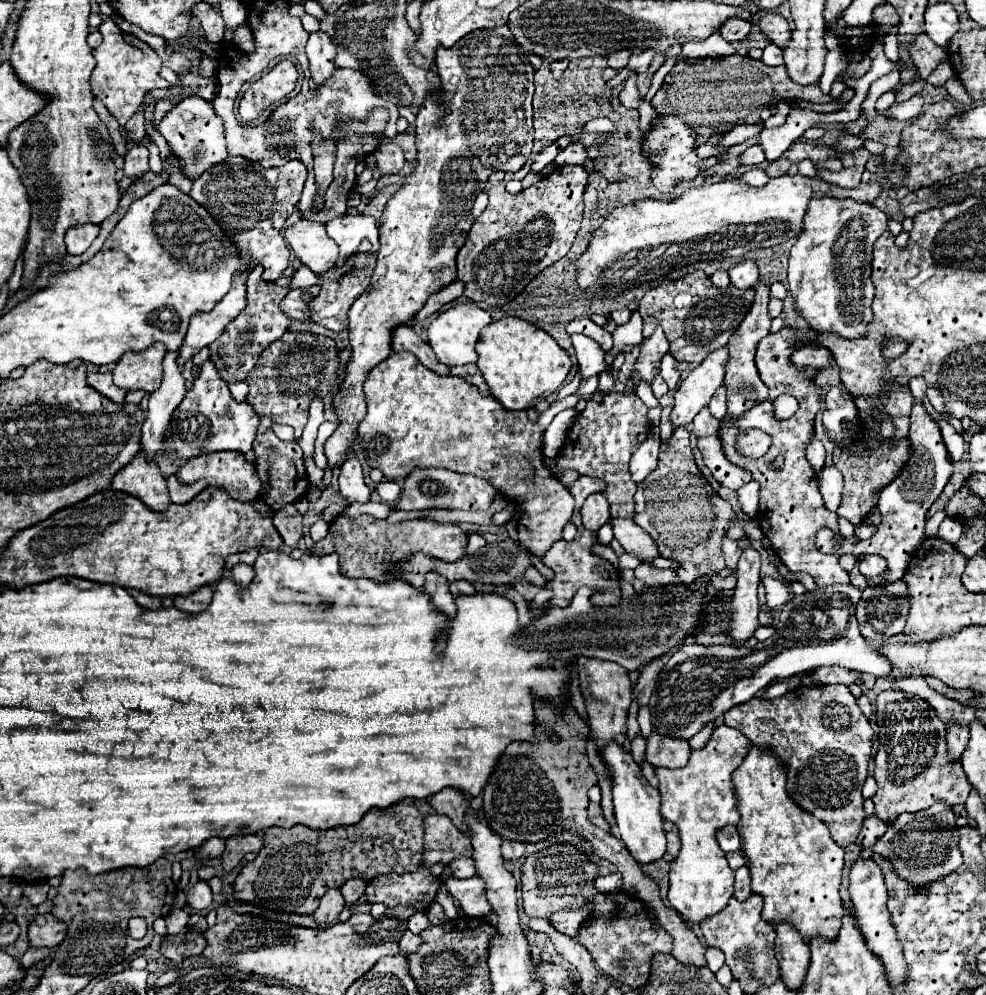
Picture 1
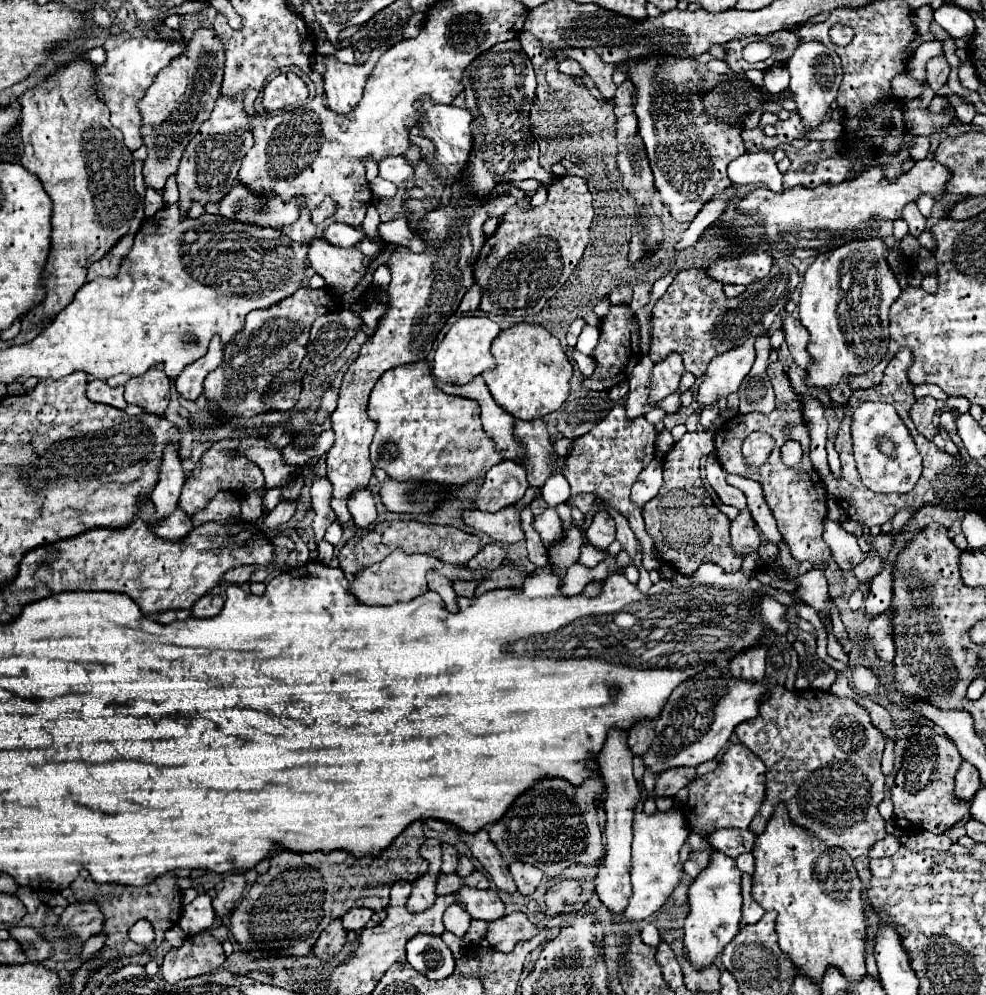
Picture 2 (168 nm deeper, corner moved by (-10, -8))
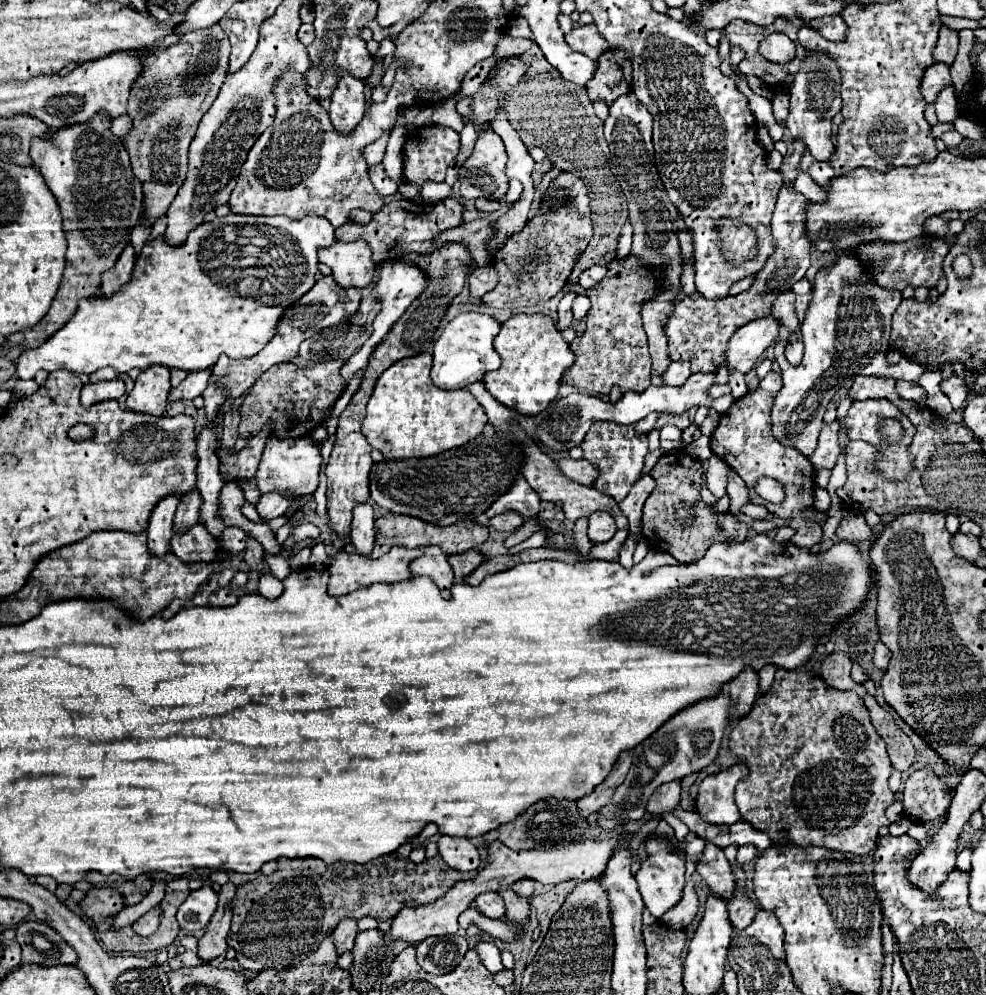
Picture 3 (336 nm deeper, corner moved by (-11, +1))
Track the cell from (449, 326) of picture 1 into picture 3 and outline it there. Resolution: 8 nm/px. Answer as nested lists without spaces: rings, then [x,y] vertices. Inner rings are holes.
[[[477,312],[457,314],[443,330],[433,350],[431,380],[441,390],[467,388],[473,382],[481,382],[483,376],[501,366],[501,358],[493,348],[493,340],[499,334],[499,322],[491,316]]]

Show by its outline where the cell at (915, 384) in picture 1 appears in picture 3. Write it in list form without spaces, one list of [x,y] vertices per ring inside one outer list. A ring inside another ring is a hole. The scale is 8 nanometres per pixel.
[[[849,254],[837,256],[835,264],[831,264],[827,272],[817,274],[811,294],[813,300],[801,326],[805,344],[803,362],[799,366],[779,362],[783,386],[771,408],[773,436],[781,444],[795,446],[795,450],[803,452],[803,456],[811,456],[811,452],[817,448],[827,402],[831,402],[841,388],[841,380],[851,380],[859,374],[917,382],[925,372],[921,364],[915,364],[907,358],[901,358],[897,364],[887,362],[885,354],[889,350],[891,316],[903,296],[897,290],[879,288],[867,276],[865,264],[861,264],[857,258]]]

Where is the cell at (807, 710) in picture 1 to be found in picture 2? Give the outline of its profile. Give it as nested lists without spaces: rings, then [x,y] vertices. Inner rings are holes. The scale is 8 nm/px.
[[[774,685],[760,705],[758,715],[752,721],[744,721],[736,729],[738,739],[756,753],[766,765],[766,799],[756,813],[750,829],[758,835],[766,827],[774,805],[784,801],[790,819],[810,829],[830,847],[842,847],[856,859],[868,855],[870,847],[886,835],[884,819],[878,813],[878,803],[884,799],[884,773],[880,769],[884,741],[878,729],[870,721],[870,713],[862,709],[854,699],[840,698],[828,691],[808,689],[802,693],[786,693],[786,687]]]

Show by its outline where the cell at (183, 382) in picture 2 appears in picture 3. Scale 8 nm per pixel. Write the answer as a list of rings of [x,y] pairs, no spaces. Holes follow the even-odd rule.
[[[199,370],[199,372],[187,374],[187,378],[169,392],[169,402],[193,400],[195,396],[201,396],[201,392],[207,386],[207,380],[209,380],[209,370]]]

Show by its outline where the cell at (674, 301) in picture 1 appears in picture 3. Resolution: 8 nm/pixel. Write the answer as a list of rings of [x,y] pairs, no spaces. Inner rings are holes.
[[[793,140],[793,152],[791,152],[791,156],[787,156],[783,160],[783,164],[779,168],[783,172],[785,184],[779,192],[777,208],[773,212],[773,222],[771,222],[773,236],[777,238],[777,248],[775,248],[775,254],[765,262],[765,268],[757,274],[755,284],[747,292],[743,292],[739,296],[727,296],[723,300],[705,300],[699,294],[685,296],[683,292],[679,292],[679,296],[675,300],[675,310],[667,322],[665,332],[669,338],[671,360],[687,360],[691,364],[691,372],[715,372],[719,366],[723,366],[725,364],[723,352],[727,350],[727,340],[747,322],[771,314],[771,304],[773,304],[775,296],[791,290],[791,286],[797,280],[801,280],[805,276],[807,268],[811,266],[811,262],[809,262],[811,240],[809,240],[807,228],[805,228],[807,198],[793,188],[793,182],[801,174],[799,164],[801,164],[805,150],[807,150],[807,146],[803,144],[803,140]]]

